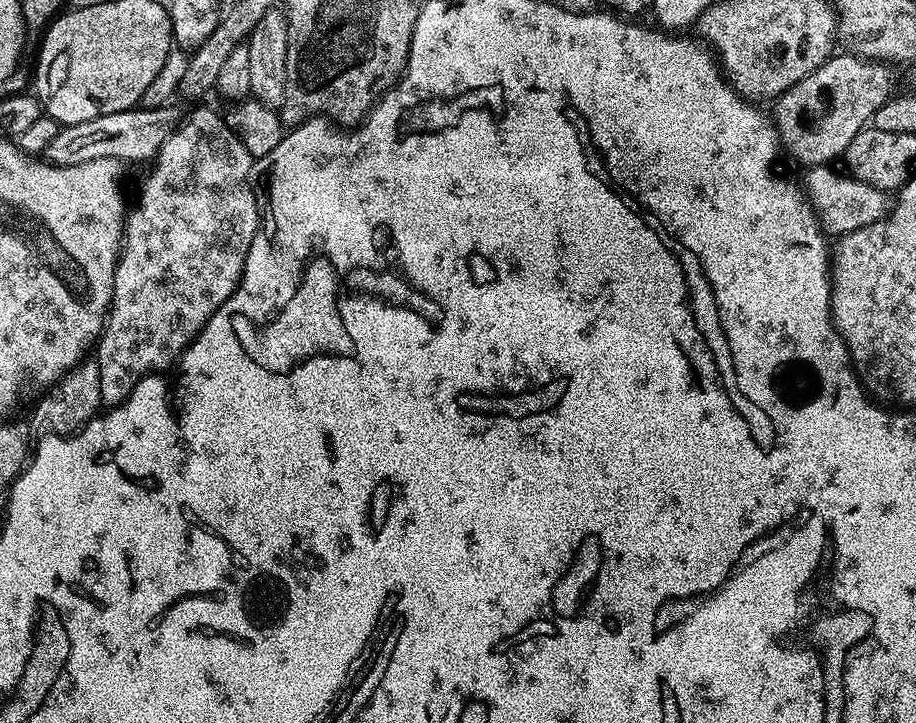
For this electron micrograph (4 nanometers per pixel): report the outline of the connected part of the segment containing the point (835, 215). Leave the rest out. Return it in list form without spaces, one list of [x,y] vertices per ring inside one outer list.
[[[826,164],[809,167],[805,181],[803,180],[808,201],[812,204],[813,210],[818,213],[820,223],[829,237],[845,236],[848,232],[858,230],[862,226],[870,226],[888,216],[889,193],[883,192],[878,186],[870,186],[862,182],[847,171],[835,172],[834,169],[835,167]]]

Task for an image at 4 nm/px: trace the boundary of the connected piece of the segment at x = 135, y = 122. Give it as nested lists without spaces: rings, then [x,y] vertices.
[[[178,102],[164,104],[156,108],[129,108],[115,114],[104,114],[89,121],[63,125],[54,142],[42,153],[43,159],[49,164],[82,165],[86,162],[96,161],[98,158],[114,158],[121,162],[128,160],[151,161],[162,142],[173,133],[186,115]]]

